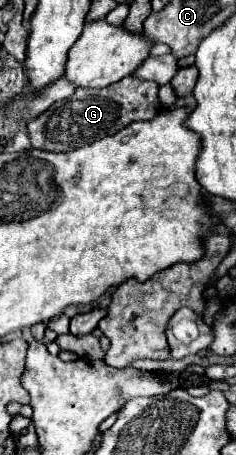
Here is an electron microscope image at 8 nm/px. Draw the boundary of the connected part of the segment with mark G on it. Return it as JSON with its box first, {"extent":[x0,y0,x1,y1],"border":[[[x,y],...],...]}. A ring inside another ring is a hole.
{"extent":[27,76,161,152],"border":[[[127,76],[101,90],[77,88],[75,96],[69,96],[65,102],[49,108],[39,118],[27,124],[31,144],[33,148],[41,150],[67,152],[79,146],[87,146],[95,140],[101,140],[103,136],[115,134],[125,126],[129,126],[131,122],[153,120],[161,110],[157,90],[159,90],[157,84],[145,80],[133,80],[133,76]]]}

